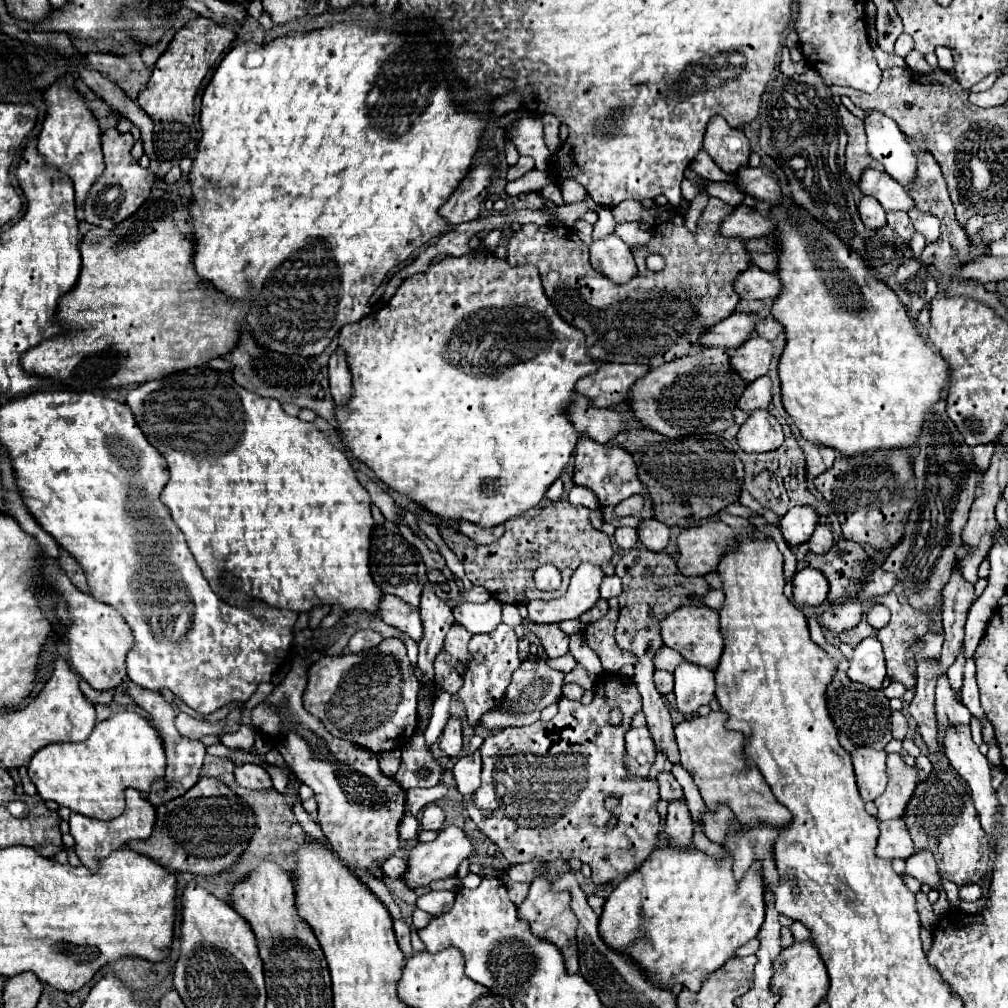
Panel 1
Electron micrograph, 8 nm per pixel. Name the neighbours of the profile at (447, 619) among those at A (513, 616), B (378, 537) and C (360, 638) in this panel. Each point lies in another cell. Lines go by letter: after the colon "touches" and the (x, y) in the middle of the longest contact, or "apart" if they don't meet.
A: apart
B: touches (421, 594)
C: apart

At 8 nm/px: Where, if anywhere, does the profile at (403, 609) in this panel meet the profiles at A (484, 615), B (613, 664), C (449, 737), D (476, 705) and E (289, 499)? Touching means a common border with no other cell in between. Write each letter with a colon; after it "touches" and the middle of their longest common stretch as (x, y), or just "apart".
A: apart
B: apart
C: apart
D: apart
E: touches (378, 603)

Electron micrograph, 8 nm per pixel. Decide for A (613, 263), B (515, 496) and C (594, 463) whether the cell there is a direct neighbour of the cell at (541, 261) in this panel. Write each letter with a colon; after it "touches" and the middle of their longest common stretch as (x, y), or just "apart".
A: touches (607, 275)
B: touches (554, 307)
C: apart

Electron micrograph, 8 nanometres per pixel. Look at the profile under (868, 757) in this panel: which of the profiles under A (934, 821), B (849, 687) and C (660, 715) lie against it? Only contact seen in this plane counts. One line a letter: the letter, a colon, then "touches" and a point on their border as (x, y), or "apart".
A: apart
B: touches (870, 746)
C: apart

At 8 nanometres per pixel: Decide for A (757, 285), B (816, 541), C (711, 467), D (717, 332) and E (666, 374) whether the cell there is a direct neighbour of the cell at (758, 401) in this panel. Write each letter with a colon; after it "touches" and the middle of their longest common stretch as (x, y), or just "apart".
A: apart
B: apart
C: apart
D: apart
E: touches (741, 395)

